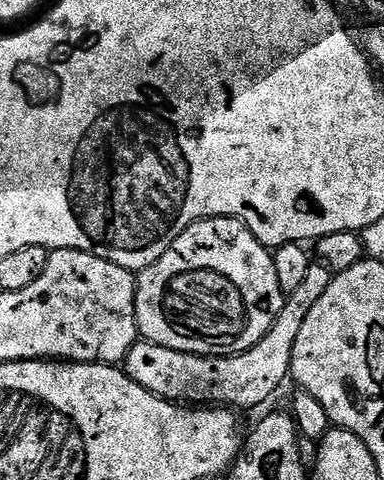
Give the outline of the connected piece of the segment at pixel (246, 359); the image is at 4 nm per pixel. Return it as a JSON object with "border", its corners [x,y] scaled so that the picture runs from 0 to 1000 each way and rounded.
{"border":[[[810,550],[802,567],[792,567],[792,583],[771,608],[742,615],[734,646],[719,658],[708,683],[674,708],[654,729],[630,738],[599,738],[591,746],[549,738],[482,738],[448,725],[409,721],[401,713],[362,708],[333,733],[323,769],[328,781],[365,808],[396,817],[409,829],[427,829],[456,842],[513,842],[526,850],[622,850],[620,846],[672,846],[693,838],[734,804],[734,794],[755,788],[755,752],[760,750],[760,717],[771,717],[771,698],[792,677],[792,658],[813,650],[813,633],[844,617],[844,600],[862,583],[859,563],[836,550]]]}

